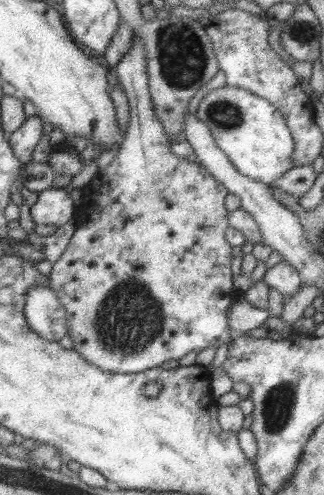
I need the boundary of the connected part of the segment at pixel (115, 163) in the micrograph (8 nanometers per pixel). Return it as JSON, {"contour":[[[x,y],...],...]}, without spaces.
{"contour":[[[132,35],[132,41],[127,52],[112,67],[122,90],[126,94],[130,119],[123,136],[119,140],[119,149],[112,161],[104,169],[99,168],[82,189],[84,204],[80,212],[81,224],[73,239],[71,239],[67,251],[54,264],[51,274],[51,286],[57,291],[61,302],[68,310],[69,335],[74,342],[73,348],[78,350],[81,356],[85,357],[85,360],[97,365],[97,368],[112,373],[136,373],[158,367],[165,360],[178,360],[191,350],[198,352],[208,346],[217,348],[222,343],[228,344],[229,339],[235,335],[229,329],[226,314],[229,305],[233,302],[233,298],[229,294],[229,288],[232,286],[231,259],[233,255],[231,254],[231,246],[227,244],[224,238],[225,229],[228,227],[228,211],[225,209],[224,201],[228,193],[198,162],[189,162],[187,158],[178,157],[169,151],[169,138],[163,125],[155,116],[154,106],[148,91],[145,53],[142,40]]]}

